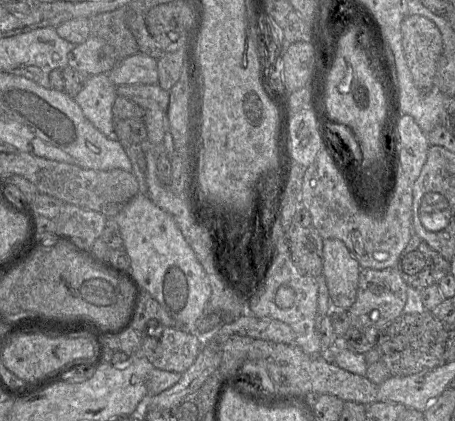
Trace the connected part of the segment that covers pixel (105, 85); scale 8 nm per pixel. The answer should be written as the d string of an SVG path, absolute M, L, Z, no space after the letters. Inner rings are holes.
M108 73L91 75L88 77L83 89L74 97L84 116L107 137L114 136L112 106L117 97L116 88L117 86L109 79Z

